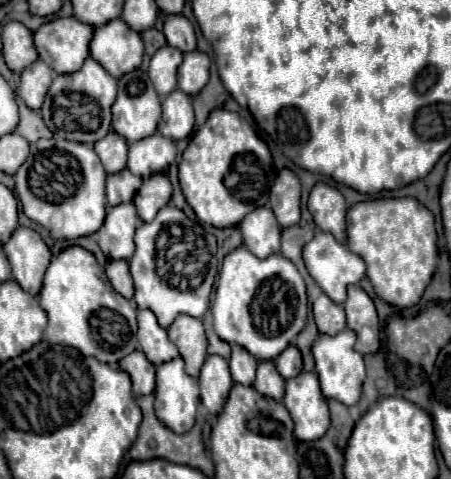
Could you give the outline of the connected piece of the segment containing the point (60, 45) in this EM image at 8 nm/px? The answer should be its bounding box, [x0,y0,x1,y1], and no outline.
[33,17,93,73]

